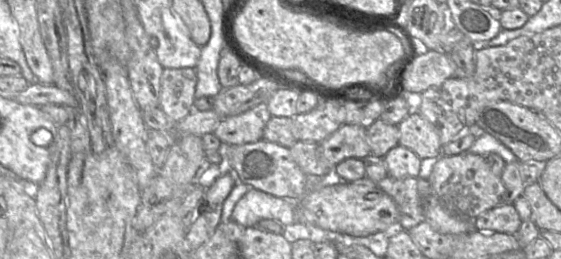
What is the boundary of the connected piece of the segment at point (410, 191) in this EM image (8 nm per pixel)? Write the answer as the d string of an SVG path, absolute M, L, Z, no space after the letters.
M386 176L376 184L392 197L399 211L399 223L405 231L409 231L425 221L421 197L418 193L418 178L394 178Z

